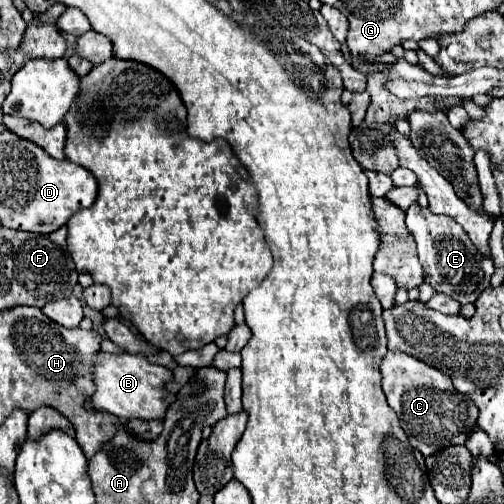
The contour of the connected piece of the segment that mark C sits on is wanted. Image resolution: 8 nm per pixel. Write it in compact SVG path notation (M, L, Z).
M387 351L381 361L381 375L389 405L399 415L401 425L409 435L409 443L421 451L423 457L429 457L447 445L463 445L467 441L471 429L477 423L479 409L475 409L467 395L459 395L455 391L447 375L403 351Z

